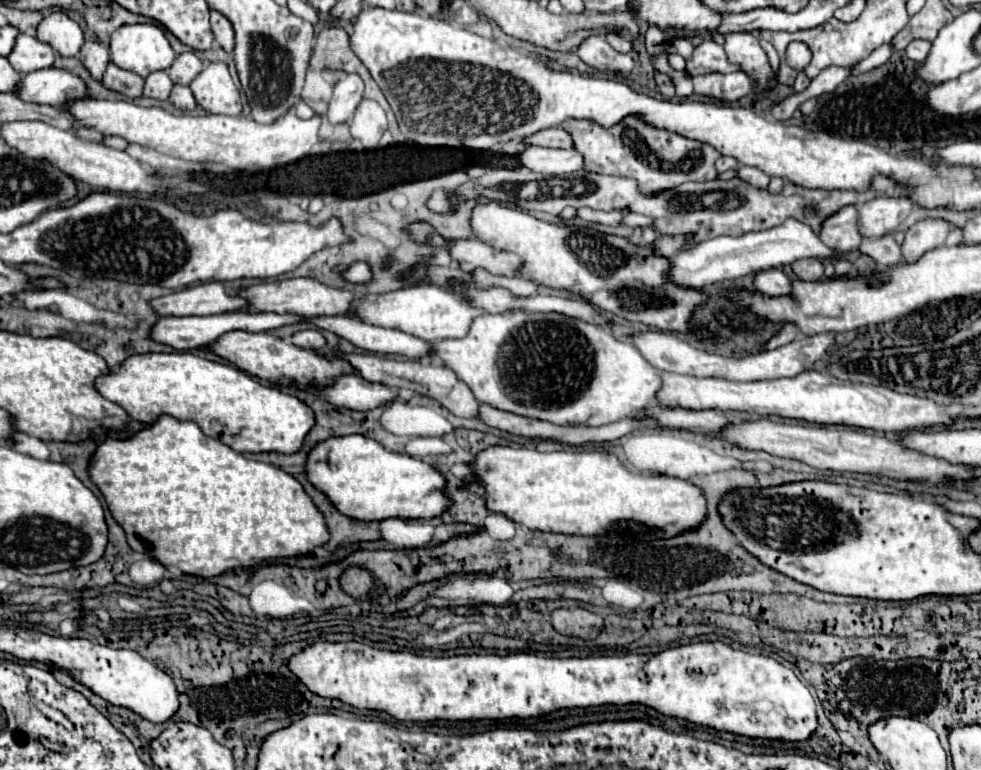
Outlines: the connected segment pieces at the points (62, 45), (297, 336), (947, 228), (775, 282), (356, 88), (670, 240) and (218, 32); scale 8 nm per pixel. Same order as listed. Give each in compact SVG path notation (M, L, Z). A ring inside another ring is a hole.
M54 11L46 15L38 25L38 39L54 47L62 57L78 55L84 35L76 21L72 21L64 11Z
M304 329L304 331L298 331L292 335L292 343L298 345L298 347L304 347L304 349L322 349L326 345L326 339L324 335L318 331L318 329Z
M926 217L926 219L914 223L906 231L906 241L902 245L904 261L916 261L922 253L942 245L952 229L954 229L954 225L940 217Z
M764 269L754 273L754 287L764 295L790 293L790 279L782 269Z
M346 73L336 85L334 95L328 107L328 121L330 123L344 123L354 117L354 111L364 95L364 81L356 73Z
M660 237L656 243L652 243L652 249L660 255L672 257L682 245L684 245L686 237Z
M210 9L210 15L212 15L210 17L210 23L212 23L212 31L214 31L216 43L224 51L232 53L232 45L234 45L234 29L232 29L232 23L222 13L218 13L216 9Z

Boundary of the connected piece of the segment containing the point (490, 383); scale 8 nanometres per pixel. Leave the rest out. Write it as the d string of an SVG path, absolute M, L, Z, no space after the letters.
M484 313L474 319L466 337L434 343L434 355L472 389L480 403L554 425L608 425L620 421L652 405L654 393L662 385L658 369L654 369L630 341L618 341L600 325L560 313Z

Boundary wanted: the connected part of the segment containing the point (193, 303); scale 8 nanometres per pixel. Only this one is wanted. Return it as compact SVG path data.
M206 282L198 287L188 287L158 297L152 301L152 307L160 317L168 315L190 317L190 315L216 315L228 311L242 311L248 307L248 301L240 295L228 293L228 289L220 282Z

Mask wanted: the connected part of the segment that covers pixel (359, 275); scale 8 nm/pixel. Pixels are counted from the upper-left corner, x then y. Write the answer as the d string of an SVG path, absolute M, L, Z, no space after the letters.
M354 263L346 273L344 277L352 283L364 283L370 279L370 267L366 263Z

